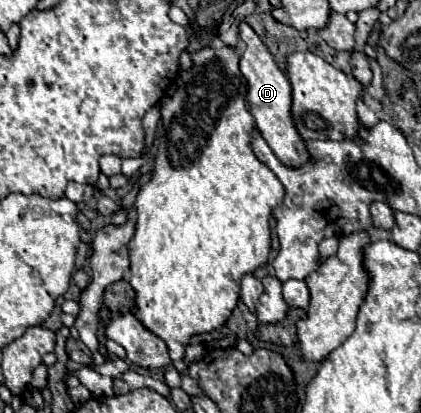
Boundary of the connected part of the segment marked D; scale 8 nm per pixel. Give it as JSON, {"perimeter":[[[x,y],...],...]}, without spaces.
{"perimeter":[[[241,22],[239,25],[239,37],[247,45],[245,51],[241,53],[241,61],[239,61],[239,69],[241,69],[243,77],[247,79],[247,95],[245,95],[247,111],[253,115],[255,127],[259,129],[263,139],[269,143],[273,153],[285,165],[299,167],[309,161],[309,153],[291,121],[291,85],[287,81],[287,75],[277,67],[269,49],[263,45],[263,41],[257,37],[257,33],[245,22]]]}

